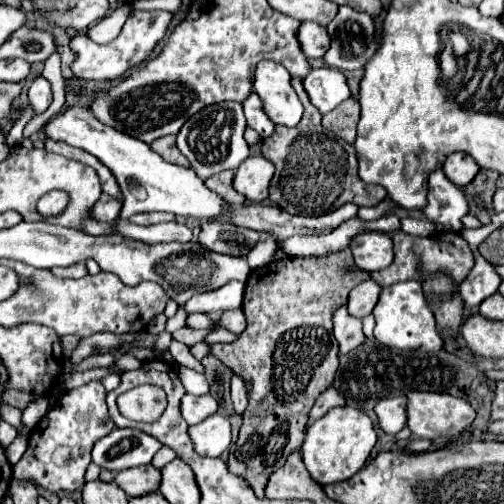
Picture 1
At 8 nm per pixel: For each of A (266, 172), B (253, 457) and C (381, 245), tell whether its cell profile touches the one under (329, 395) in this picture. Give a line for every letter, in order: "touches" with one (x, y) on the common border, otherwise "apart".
A: apart
B: touches (313, 405)
C: apart

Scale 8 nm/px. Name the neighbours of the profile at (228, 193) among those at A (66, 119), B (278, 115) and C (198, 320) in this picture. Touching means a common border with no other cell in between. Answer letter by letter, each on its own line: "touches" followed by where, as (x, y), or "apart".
A: touches (216, 192)
B: apart
C: apart

